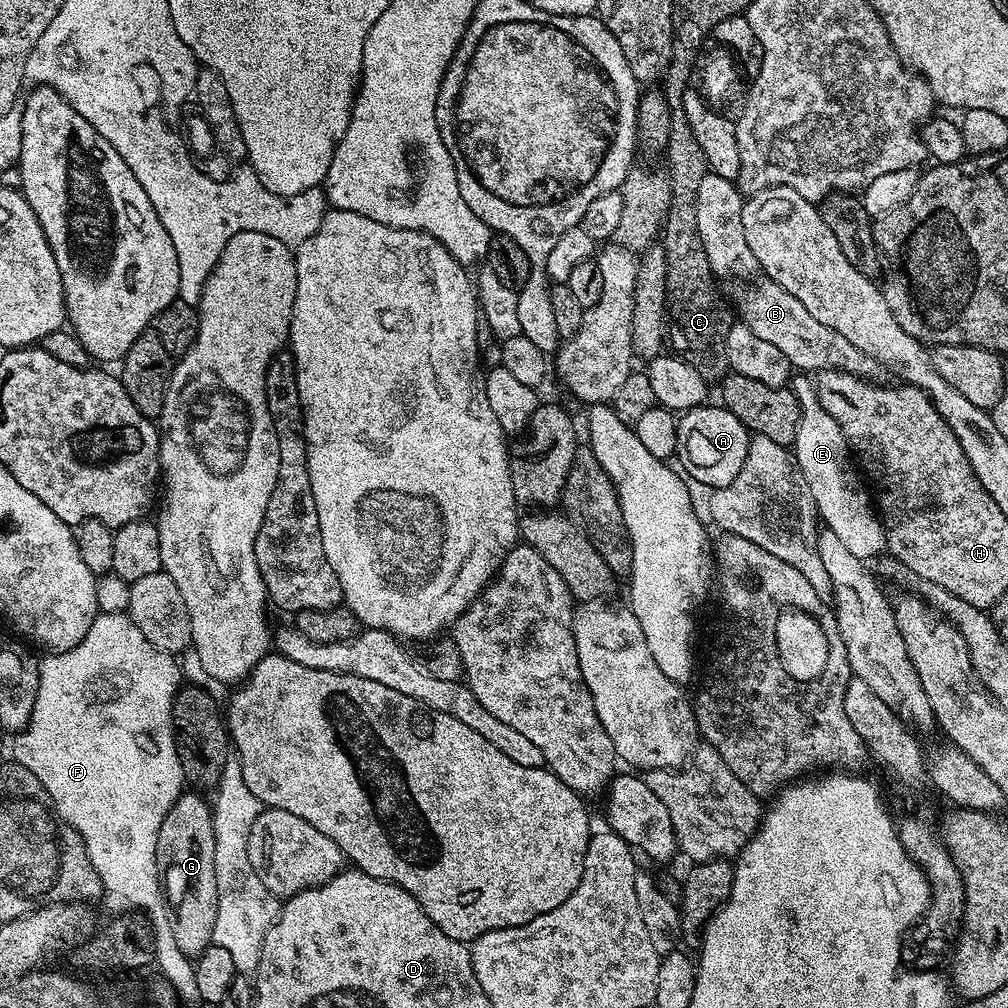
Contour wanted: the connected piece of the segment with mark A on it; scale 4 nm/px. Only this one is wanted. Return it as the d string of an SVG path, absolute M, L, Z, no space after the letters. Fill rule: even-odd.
M708 407L692 408L679 417L676 425L675 455L680 458L679 467L689 477L704 482L712 489L717 489L730 486L730 482L738 478L738 470L742 470L742 464L746 462L750 433L747 426L729 408Z

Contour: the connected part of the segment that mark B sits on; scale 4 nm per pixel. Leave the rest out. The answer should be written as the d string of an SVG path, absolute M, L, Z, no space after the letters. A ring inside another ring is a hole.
M767 278L759 279L760 282L739 292L736 300L736 309L739 319L754 330L758 338L773 343L785 354L791 362L793 369L800 372L817 372L826 369L838 369L840 371L854 373L863 379L873 379L882 372L876 360L870 358L862 350L851 345L842 334L831 330L814 318L814 314L790 294L782 286L778 286Z

